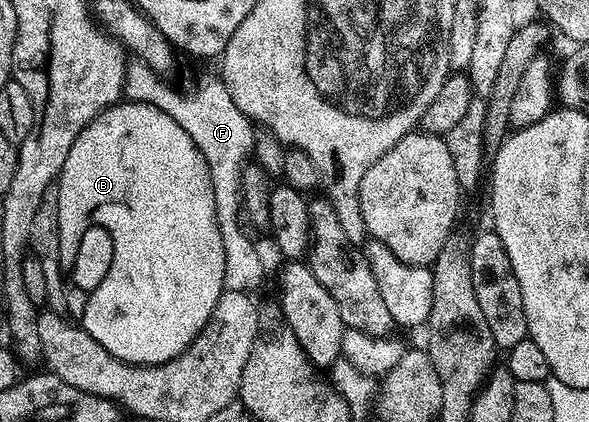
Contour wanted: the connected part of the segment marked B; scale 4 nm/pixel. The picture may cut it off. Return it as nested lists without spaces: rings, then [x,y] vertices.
[[[117,102],[104,112],[98,113],[93,120],[74,138],[74,146],[70,146],[70,154],[66,157],[66,166],[62,166],[58,183],[58,226],[61,230],[75,230],[87,226],[91,220],[100,220],[105,226],[112,227],[112,236],[118,245],[118,258],[114,259],[112,272],[106,276],[98,288],[87,293],[84,304],[84,320],[82,326],[98,342],[98,346],[106,346],[114,358],[125,360],[131,364],[165,364],[178,354],[182,354],[194,342],[194,338],[206,326],[214,306],[220,295],[224,293],[224,271],[226,270],[226,254],[222,250],[222,234],[218,230],[216,221],[216,207],[214,206],[214,186],[210,186],[210,170],[206,166],[206,158],[194,146],[190,134],[170,118],[158,106],[150,106],[142,102]]]

